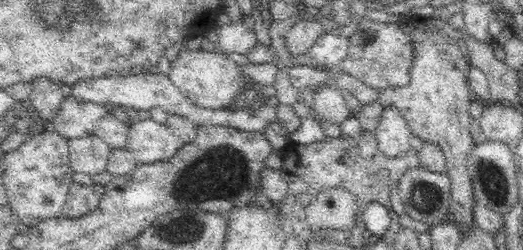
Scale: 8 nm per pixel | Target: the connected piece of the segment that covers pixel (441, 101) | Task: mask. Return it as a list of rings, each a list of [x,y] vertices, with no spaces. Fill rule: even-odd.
[[[407,18],[398,22],[405,34],[411,36],[413,59],[411,59],[410,83],[407,86],[387,87],[378,93],[378,102],[384,106],[392,105],[406,119],[413,136],[423,141],[436,143],[446,159],[446,174],[451,180],[450,213],[452,220],[462,230],[476,226],[473,219],[474,193],[466,161],[473,139],[469,134],[469,125],[473,115],[470,106],[475,102],[468,90],[467,73],[469,64],[467,54],[459,47],[460,32],[448,21],[437,18]]]

